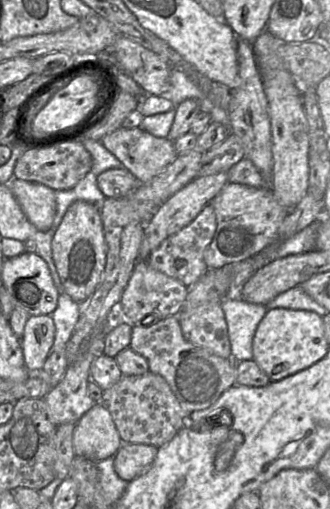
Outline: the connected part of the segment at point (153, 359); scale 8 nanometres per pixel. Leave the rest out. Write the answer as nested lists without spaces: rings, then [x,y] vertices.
[[[176,316],[147,326],[133,326],[129,348],[143,356],[149,372],[162,376],[182,409],[191,414],[208,408],[221,394],[236,384],[236,362],[222,358],[186,341]]]

